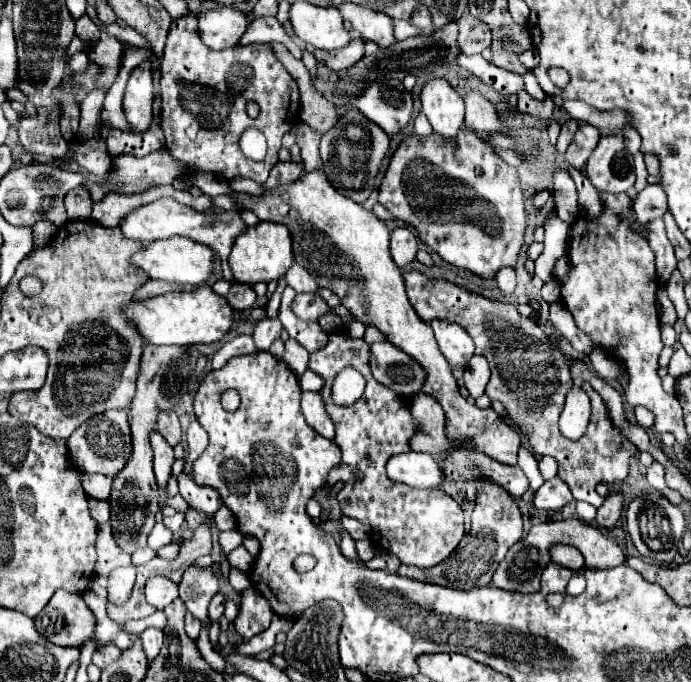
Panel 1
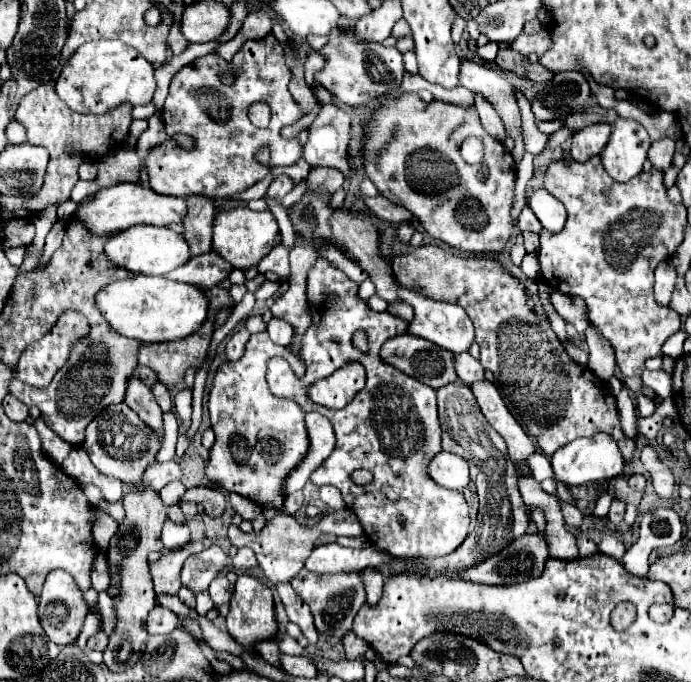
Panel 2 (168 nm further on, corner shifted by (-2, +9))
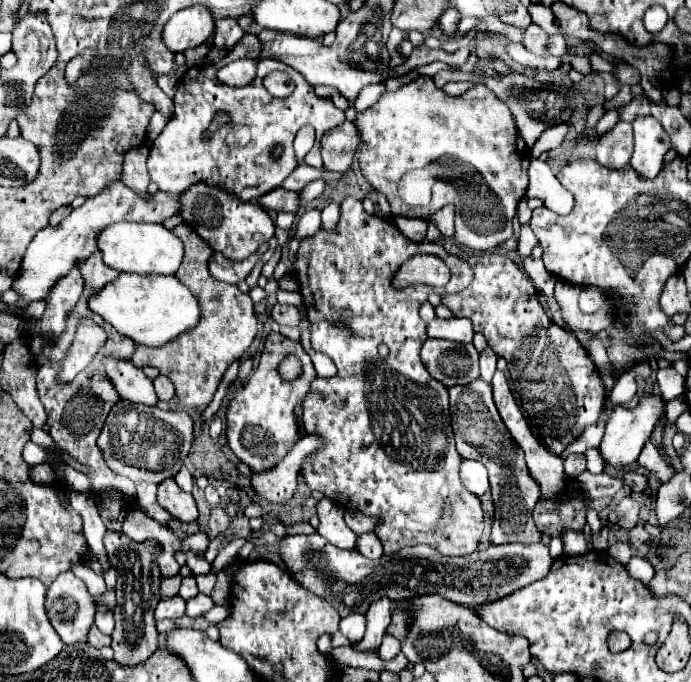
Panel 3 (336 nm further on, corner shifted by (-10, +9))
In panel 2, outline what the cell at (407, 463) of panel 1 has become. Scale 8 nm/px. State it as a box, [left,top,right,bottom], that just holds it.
[427,452,469,490]

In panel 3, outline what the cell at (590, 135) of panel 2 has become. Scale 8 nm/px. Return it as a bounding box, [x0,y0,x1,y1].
[595,122,633,168]

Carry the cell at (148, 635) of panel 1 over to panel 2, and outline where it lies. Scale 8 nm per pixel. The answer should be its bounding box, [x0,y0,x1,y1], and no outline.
[147,606,177,634]

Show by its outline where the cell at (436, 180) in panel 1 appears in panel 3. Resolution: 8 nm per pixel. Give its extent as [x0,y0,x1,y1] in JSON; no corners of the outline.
[355,76,529,250]

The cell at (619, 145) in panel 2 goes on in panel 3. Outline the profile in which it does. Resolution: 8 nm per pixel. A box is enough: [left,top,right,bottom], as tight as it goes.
[631,116,673,178]

